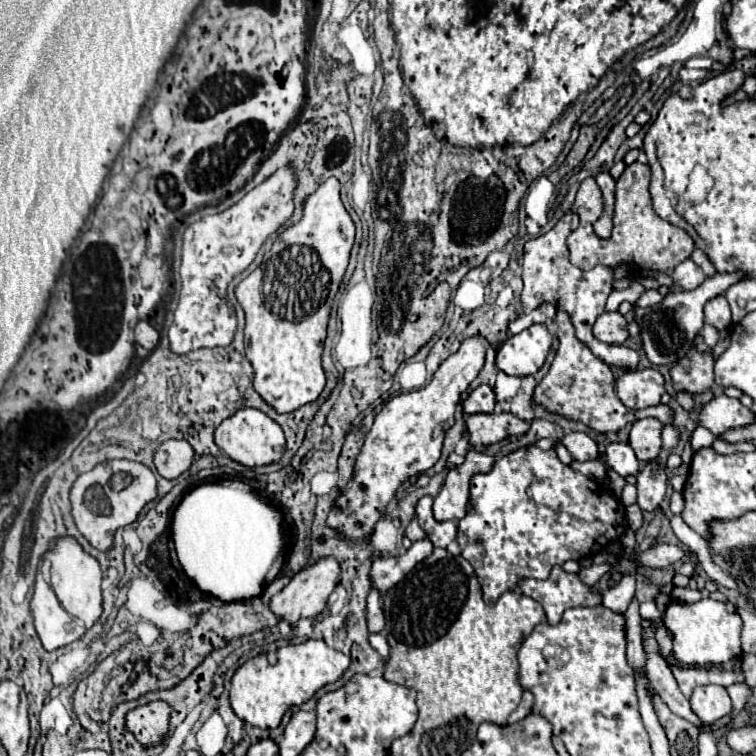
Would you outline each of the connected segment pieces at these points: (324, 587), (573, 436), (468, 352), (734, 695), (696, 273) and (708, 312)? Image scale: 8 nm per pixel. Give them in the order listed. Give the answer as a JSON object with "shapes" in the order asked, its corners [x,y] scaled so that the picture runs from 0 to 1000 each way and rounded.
{"shapes":[[[[427,737],[419,745],[398,753],[385,769],[382,774],[374,776],[372,784],[366,784],[358,792],[358,808],[369,816],[374,816],[377,821],[382,821],[385,827],[390,827],[396,819],[401,816],[419,816],[430,803],[433,803],[433,792],[440,784],[440,779],[448,771],[448,745],[440,737]]],[[[753,573],[742,581],[742,586],[753,594],[758,607],[763,607],[763,610],[782,610],[782,607],[792,604],[790,586],[774,573]]],[[[634,443],[615,448],[604,467],[594,470],[594,475],[581,483],[567,509],[544,520],[528,520],[507,536],[472,604],[470,636],[459,642],[433,684],[435,697],[446,700],[456,713],[478,713],[491,708],[509,668],[522,657],[530,639],[570,620],[581,610],[589,573],[602,562],[602,538],[610,520],[639,488],[642,467],[642,448]]],[[[975,903],[975,906],[962,909],[962,917],[964,917],[967,927],[970,927],[970,943],[964,946],[964,951],[970,951],[985,935],[985,930],[991,927],[993,917],[991,917],[991,909],[985,903]]],[[[906,343],[901,345],[893,356],[890,356],[890,374],[901,382],[922,382],[930,372],[933,372],[933,364],[930,358],[914,345],[914,343]]],[[[956,390],[943,393],[935,403],[933,403],[933,427],[948,433],[951,438],[962,435],[967,430],[967,411],[964,411],[964,401]]]]}

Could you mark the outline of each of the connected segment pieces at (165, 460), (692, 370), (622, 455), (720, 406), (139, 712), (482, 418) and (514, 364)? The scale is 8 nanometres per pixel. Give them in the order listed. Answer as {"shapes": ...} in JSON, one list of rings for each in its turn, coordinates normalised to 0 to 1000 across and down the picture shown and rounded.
{"shapes":[[[[224,581],[213,586],[210,594],[205,597],[208,626],[218,634],[234,634],[239,626],[245,626],[253,618],[255,607],[258,607],[255,591],[247,583]]],[[[917,462],[911,472],[903,472],[888,488],[888,509],[896,517],[930,520],[946,509],[943,504],[946,472],[940,467]]],[[[808,586],[803,591],[800,604],[803,604],[803,612],[808,615],[808,620],[816,623],[821,631],[845,626],[845,610],[832,586]]],[[[951,522],[927,544],[925,557],[940,570],[964,570],[975,565],[975,557],[980,562],[988,562],[996,557],[996,552],[999,549],[985,536],[980,536],[978,528]]],[[[205,927],[168,943],[168,964],[189,983],[208,985],[224,964],[224,933]]],[[[631,546],[618,552],[618,573],[623,591],[649,589],[668,578],[697,573],[700,560],[679,546]]],[[[702,430],[679,443],[657,464],[657,485],[671,496],[694,499],[710,493],[729,462],[729,443],[721,430]]]]}

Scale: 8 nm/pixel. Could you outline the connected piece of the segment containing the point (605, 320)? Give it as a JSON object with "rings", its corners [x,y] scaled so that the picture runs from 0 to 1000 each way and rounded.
{"rings":[[[798,414],[790,419],[790,425],[784,430],[784,443],[798,454],[824,456],[827,448],[832,446],[829,425],[819,414]]]}

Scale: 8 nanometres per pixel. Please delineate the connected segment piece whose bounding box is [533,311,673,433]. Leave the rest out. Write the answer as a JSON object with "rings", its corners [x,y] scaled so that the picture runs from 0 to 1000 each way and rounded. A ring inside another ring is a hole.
{"rings":[[[737,414],[737,446],[739,446],[739,462],[734,470],[734,478],[729,480],[726,493],[718,499],[718,504],[708,515],[705,530],[710,536],[724,538],[729,546],[747,549],[761,557],[771,557],[782,567],[792,573],[806,573],[806,570],[819,570],[829,560],[840,560],[843,554],[851,552],[866,552],[872,554],[874,562],[888,562],[890,560],[890,544],[882,536],[869,536],[869,538],[856,538],[856,541],[829,541],[819,530],[811,515],[811,493],[806,483],[800,483],[795,475],[790,475],[776,456],[763,451],[758,443],[758,430],[753,425],[750,414]]]}

